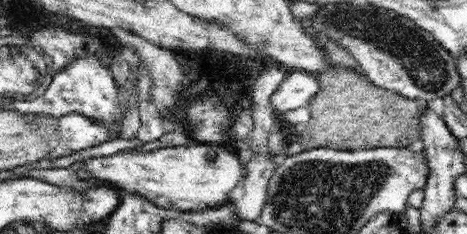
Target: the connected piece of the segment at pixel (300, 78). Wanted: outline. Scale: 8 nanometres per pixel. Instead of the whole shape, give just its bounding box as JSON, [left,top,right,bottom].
[272,70,321,116]

